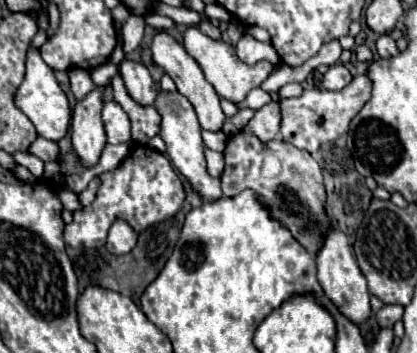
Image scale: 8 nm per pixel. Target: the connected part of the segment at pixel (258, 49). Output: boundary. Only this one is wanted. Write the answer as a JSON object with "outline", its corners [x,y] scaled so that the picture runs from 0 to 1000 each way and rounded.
{"outline":[[[585,68],[585,91],[566,125],[566,153],[580,176],[590,181],[614,181],[619,170],[643,170],[655,187],[664,187],[674,167],[652,125],[619,119],[600,91],[595,74]]]}

